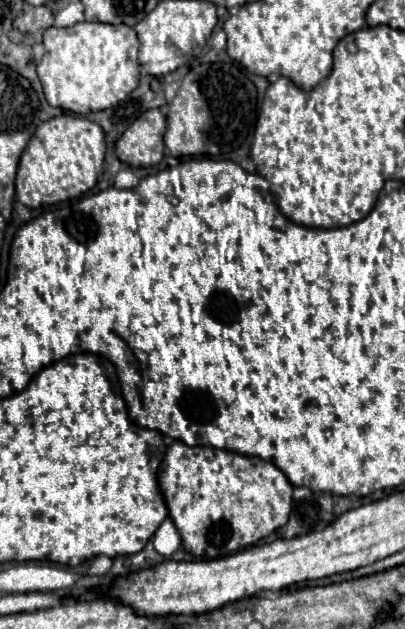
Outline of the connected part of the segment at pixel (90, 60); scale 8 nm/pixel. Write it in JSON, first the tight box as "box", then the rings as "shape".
{"box":[38,21,138,115],"shape":[[[82,21],[64,29],[48,27],[44,31],[44,47],[46,55],[38,63],[38,79],[52,107],[86,115],[114,107],[138,87],[138,37],[128,25]]]}

